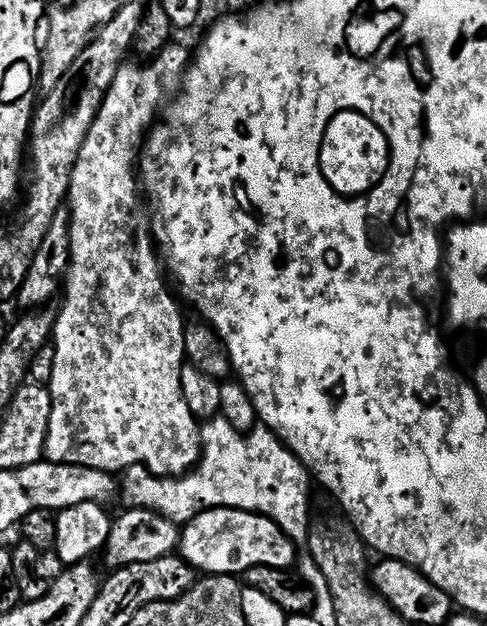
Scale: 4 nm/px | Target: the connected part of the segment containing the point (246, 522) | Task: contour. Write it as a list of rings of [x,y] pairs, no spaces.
[[[212,508],[185,525],[181,537],[182,556],[190,566],[202,567],[209,575],[240,576],[258,565],[274,566],[275,569],[291,569],[298,560],[298,546],[277,526],[272,519],[255,512],[240,512],[236,508]]]

